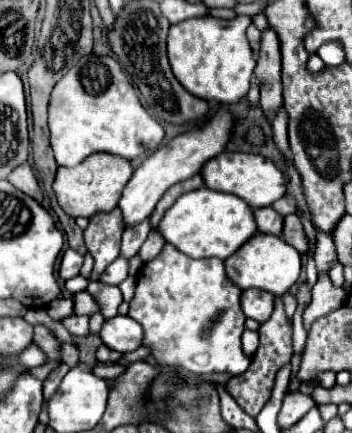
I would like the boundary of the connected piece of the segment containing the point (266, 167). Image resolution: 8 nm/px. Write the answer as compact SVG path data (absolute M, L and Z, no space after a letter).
M222 152L222 154L214 156L212 160L208 160L208 162L202 166L200 176L202 176L206 188L234 194L234 196L246 200L250 208L270 206L272 202L276 202L278 198L282 198L284 192L286 192L284 174L282 174L268 158L264 158L264 156L260 156L260 154Z

